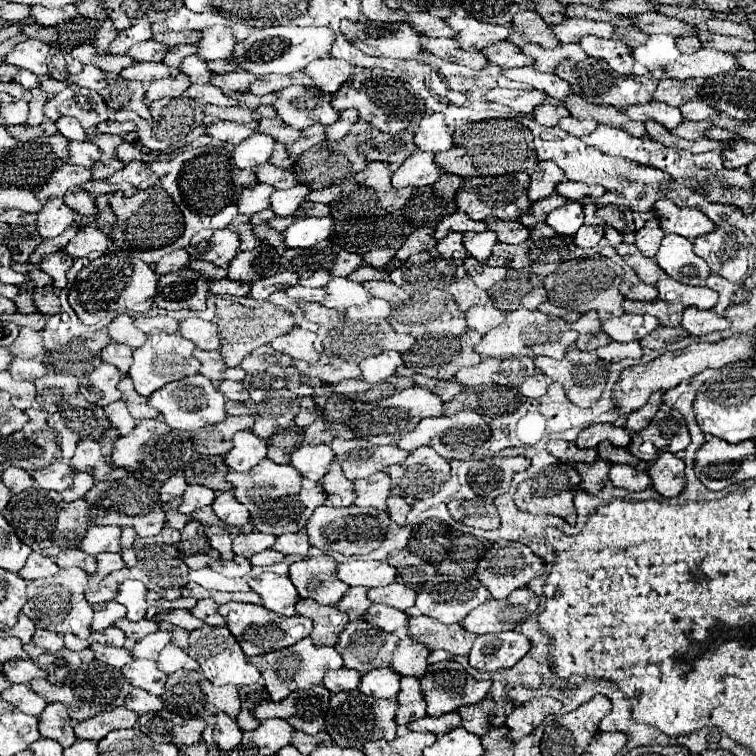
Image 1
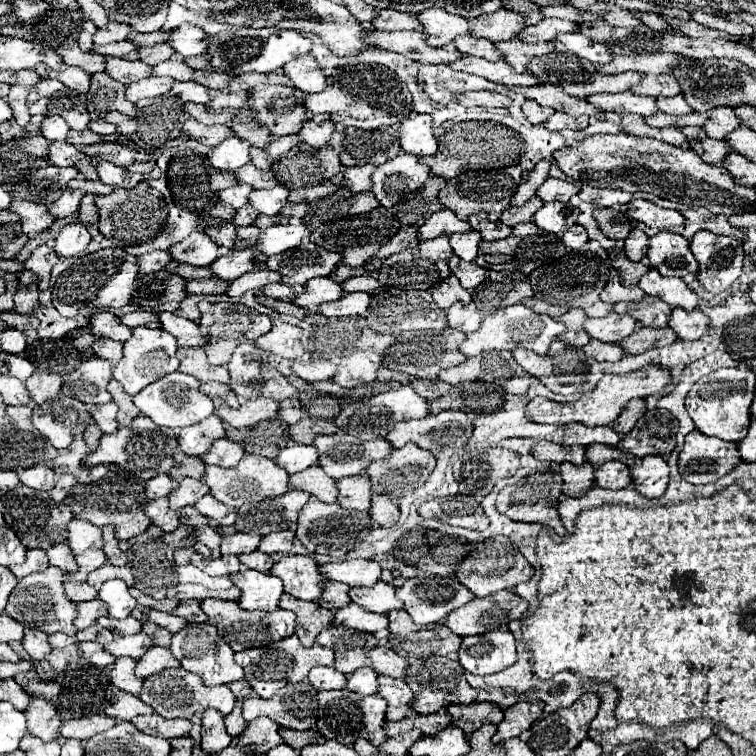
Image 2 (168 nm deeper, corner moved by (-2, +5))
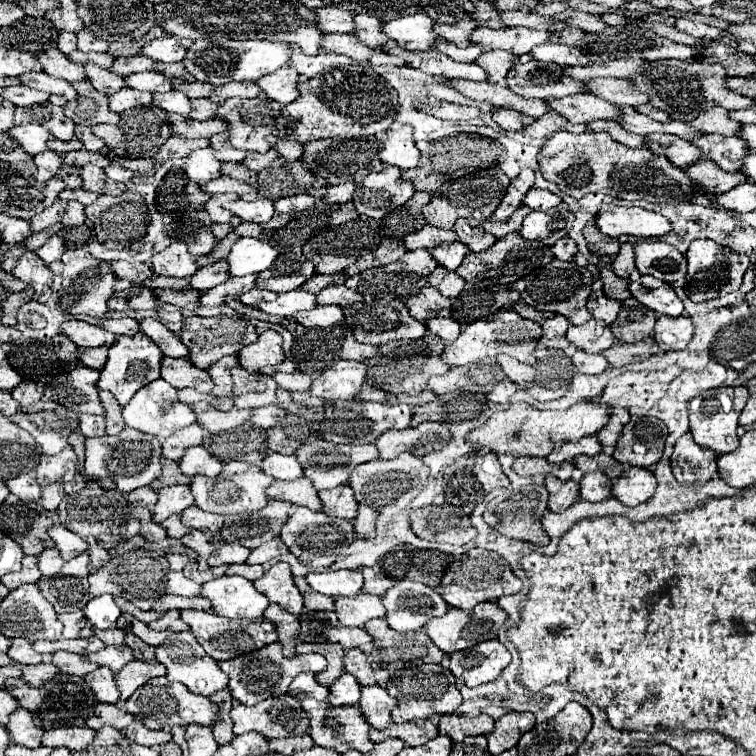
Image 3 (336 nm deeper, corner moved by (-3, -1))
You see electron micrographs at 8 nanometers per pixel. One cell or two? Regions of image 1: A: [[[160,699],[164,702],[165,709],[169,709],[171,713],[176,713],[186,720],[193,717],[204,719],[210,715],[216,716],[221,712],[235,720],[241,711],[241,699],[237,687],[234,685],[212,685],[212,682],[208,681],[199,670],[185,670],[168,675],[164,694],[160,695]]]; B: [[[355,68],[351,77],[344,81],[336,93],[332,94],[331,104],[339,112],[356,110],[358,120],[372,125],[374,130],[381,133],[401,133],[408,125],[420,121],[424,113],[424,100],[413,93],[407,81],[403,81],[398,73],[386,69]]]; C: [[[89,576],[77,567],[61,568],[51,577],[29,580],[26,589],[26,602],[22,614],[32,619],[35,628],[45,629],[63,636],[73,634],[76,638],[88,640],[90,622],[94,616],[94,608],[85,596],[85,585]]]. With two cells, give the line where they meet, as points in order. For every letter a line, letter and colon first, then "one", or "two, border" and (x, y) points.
A: one
B: one
C: one

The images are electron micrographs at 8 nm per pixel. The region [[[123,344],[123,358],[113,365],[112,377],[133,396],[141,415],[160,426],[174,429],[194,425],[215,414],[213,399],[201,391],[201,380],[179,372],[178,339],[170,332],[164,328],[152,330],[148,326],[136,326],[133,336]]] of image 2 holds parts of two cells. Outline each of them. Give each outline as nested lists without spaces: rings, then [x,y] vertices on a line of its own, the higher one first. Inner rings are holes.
[[[136,326],[133,329],[133,336],[123,344],[123,358],[113,365],[112,377],[118,380],[118,383],[124,387],[124,391],[131,396],[138,394],[159,378],[179,371],[181,360],[177,355],[178,339],[164,328],[152,330],[148,326]]]
[[[179,371],[171,372],[135,394],[133,402],[141,415],[148,416],[160,426],[174,429],[194,425],[215,414],[213,399],[201,391],[201,384],[201,380],[197,380],[195,376]]]

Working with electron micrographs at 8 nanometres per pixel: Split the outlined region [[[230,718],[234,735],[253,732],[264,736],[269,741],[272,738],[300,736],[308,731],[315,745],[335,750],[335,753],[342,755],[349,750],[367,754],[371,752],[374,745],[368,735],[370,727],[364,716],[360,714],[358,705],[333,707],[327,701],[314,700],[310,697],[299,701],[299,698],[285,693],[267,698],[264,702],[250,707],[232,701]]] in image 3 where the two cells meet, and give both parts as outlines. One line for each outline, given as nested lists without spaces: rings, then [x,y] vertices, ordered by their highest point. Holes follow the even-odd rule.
[[[289,693],[267,698],[264,702],[259,702],[256,706],[250,707],[242,706],[240,702],[232,701],[230,718],[234,735],[253,732],[264,736],[268,741],[272,738],[283,739],[300,736],[308,731],[307,713],[304,713],[303,709],[301,709],[299,698],[291,696]]]
[[[307,697],[300,700],[301,709],[307,713],[308,733],[315,745],[335,750],[335,753],[345,754],[349,750],[359,753],[371,752],[374,743],[369,738],[368,722],[360,714],[358,705],[356,706],[331,706],[327,701],[314,700]]]

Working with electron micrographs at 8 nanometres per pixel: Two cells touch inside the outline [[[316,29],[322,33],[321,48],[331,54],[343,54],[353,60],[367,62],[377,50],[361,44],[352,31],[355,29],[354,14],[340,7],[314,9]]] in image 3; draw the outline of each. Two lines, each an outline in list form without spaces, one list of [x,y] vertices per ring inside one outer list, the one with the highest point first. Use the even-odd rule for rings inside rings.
[[[323,7],[314,9],[316,29],[320,33],[350,33],[355,29],[354,14],[340,7]]]
[[[322,33],[320,40],[321,48],[331,52],[331,54],[343,54],[349,56],[353,60],[363,60],[367,62],[373,54],[377,54],[377,50],[361,44],[352,33]]]

